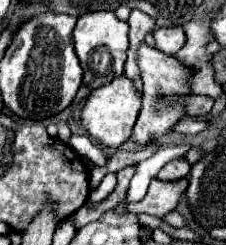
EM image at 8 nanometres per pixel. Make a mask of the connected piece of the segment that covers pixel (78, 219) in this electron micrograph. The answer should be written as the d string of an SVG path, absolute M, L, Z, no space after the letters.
M87 206L85 208L81 208L81 210L77 210L75 212L75 216L71 216L73 220L75 220L75 226L79 228L79 226L85 226L85 222L93 222L95 218L99 218L103 212L95 212L95 210L87 210Z

